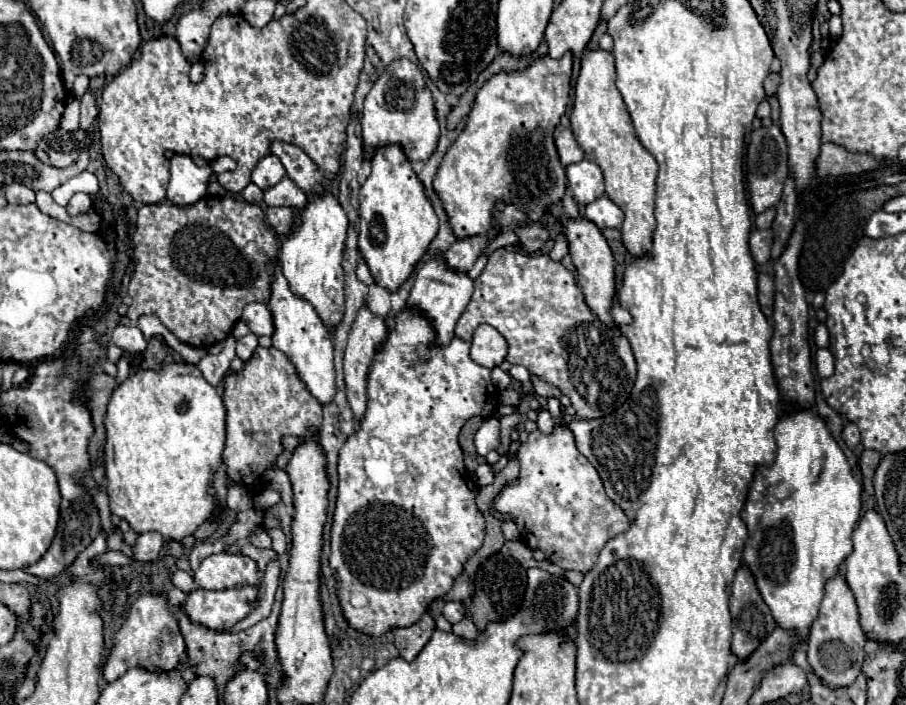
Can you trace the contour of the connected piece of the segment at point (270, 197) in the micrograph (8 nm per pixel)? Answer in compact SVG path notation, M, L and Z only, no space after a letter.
M283 177L281 183L277 183L275 187L265 191L265 203L267 205L285 205L285 207L295 207L295 209L303 209L307 205L307 195L297 189L297 185L293 181L289 181L289 177Z

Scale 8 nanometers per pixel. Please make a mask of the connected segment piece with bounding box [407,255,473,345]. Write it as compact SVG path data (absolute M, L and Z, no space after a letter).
M435 255L429 261L425 261L425 265L419 269L411 295L407 299L407 305L423 311L433 321L433 327L437 333L437 345L447 345L453 337L453 329L455 329L461 313L465 311L465 305L469 303L471 295L473 295L471 277L467 273L451 269L447 265L447 261L443 259L443 255Z

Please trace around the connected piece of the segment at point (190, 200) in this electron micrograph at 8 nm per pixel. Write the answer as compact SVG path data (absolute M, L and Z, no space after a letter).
M189 155L171 157L171 181L167 199L179 207L193 205L207 193L211 181L211 167L197 167Z

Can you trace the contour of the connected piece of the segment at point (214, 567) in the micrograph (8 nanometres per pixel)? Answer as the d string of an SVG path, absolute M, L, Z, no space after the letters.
M227 553L207 557L201 567L193 573L193 579L203 589L233 589L241 585L261 585L259 571L253 559Z

